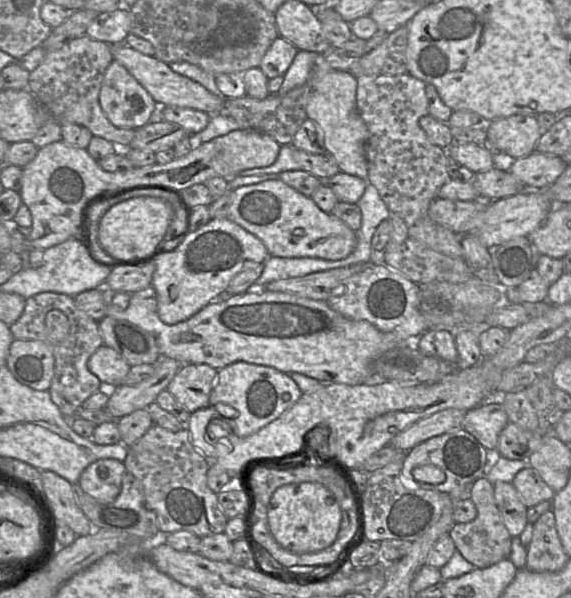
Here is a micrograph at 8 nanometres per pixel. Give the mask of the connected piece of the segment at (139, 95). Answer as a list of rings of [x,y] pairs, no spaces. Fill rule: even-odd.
[[[113,60],[108,66],[99,94],[100,106],[109,121],[118,128],[138,129],[149,122],[159,109],[152,96],[120,63]]]

